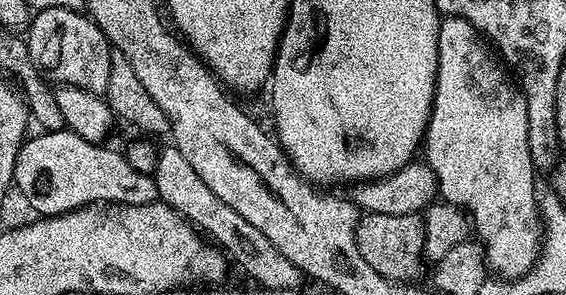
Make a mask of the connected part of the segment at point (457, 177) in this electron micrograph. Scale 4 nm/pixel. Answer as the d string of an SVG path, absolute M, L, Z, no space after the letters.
M443 16L439 22L435 101L421 148L424 153L427 151L425 163L435 171L438 195L446 203L464 206L469 211L474 235L485 245L488 265L494 271L496 268L499 271L496 273L503 278L518 278L531 271L539 259L545 225L535 192L537 169L529 154L525 98L509 79L508 69L497 59L483 33L460 16Z

